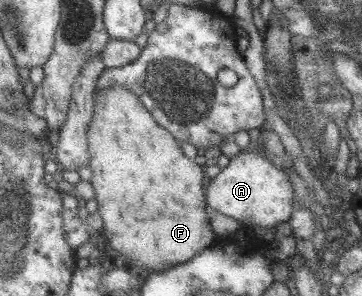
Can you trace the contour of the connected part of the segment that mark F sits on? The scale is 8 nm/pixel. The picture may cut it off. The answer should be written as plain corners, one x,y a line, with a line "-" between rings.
118,85
100,91
87,135
93,171
90,182
95,189
99,213
104,219
105,242
109,244
112,255
115,252
121,255
119,264
143,275
163,272
207,249
213,242
214,233
205,214
204,168
183,155
179,143
155,121
134,92

